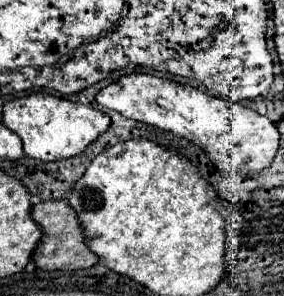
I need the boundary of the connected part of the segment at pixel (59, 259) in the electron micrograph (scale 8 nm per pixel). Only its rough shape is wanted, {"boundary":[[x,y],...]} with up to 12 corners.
{"boundary":[[67,199],[37,203],[45,233],[39,269],[87,269],[99,261]]}

